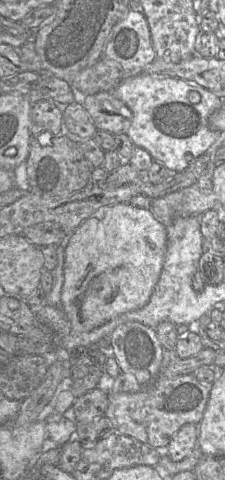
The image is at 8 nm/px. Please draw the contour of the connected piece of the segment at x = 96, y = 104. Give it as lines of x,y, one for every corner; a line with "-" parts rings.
113,90
86,95
84,108
89,113
97,130
114,135
127,133
131,121
131,110
115,95

